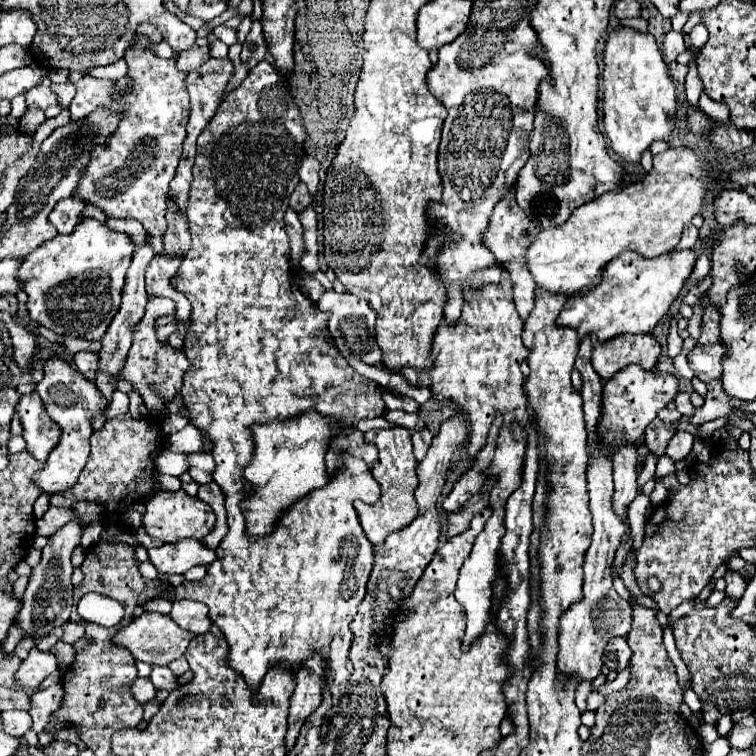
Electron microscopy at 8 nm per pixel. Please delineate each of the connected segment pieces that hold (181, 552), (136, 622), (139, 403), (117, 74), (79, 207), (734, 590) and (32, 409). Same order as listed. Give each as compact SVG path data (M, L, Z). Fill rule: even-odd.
M178 540L172 544L162 544L160 548L148 550L148 560L156 566L160 574L184 574L192 566L208 566L216 558L214 550L208 550L198 540Z
M144 612L142 616L136 616L126 628L122 628L116 636L114 636L114 644L130 650L130 654L136 660L142 660L150 666L166 666L172 660L184 656L190 640L194 638L192 632L182 630L170 616L162 616L162 614L154 614L154 612Z
M132 389L132 392L128 394L129 397L129 413L134 419L141 419L148 416L148 410L145 407L142 398L138 392Z
M121 58L115 63L103 66L103 67L95 67L86 71L87 74L94 76L96 78L101 79L120 79L125 76L128 72L128 66L124 60Z
M66 198L56 204L54 212L50 212L50 224L58 234L70 234L74 226L80 222L80 212L84 210L84 202L78 198Z
M728 570L724 578L726 578L726 584L730 584L730 590L726 590L726 594L730 592L730 596L734 600L740 600L744 590L746 590L746 580L738 572L732 572L732 570Z
M32 392L28 396L20 396L20 402L16 406L16 416L22 422L24 428L24 440L28 444L28 452L38 460L38 462L46 462L48 454L54 450L52 442L52 428L50 426L58 426L50 416L46 416L46 408L42 404L42 398Z

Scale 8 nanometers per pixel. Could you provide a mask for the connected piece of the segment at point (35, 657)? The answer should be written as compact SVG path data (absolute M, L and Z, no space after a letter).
M32 648L28 658L22 660L16 680L16 688L24 688L28 692L36 692L42 684L42 680L58 670L56 658L50 652L40 652L38 648Z

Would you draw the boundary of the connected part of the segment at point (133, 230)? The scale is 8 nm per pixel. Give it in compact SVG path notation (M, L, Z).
M110 218L110 220L106 220L104 224L106 224L110 230L114 230L114 232L124 232L124 234L128 234L130 240L134 242L134 248L136 248L138 244L142 244L142 240L146 240L146 230L144 230L142 224L136 222L136 220Z

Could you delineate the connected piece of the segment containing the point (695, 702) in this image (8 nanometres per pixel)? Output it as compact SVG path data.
M690 684L684 688L684 692L682 692L682 696L684 696L684 704L692 710L692 712L698 712L700 708L702 708L702 704L700 704L700 700L698 700L698 696L694 694L694 690L690 688Z

